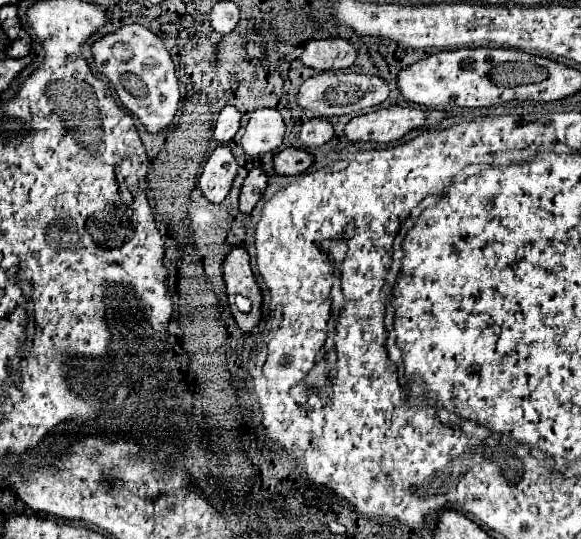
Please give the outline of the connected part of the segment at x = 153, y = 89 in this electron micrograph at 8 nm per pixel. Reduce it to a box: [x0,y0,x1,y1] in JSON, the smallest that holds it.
[91,23,181,133]

